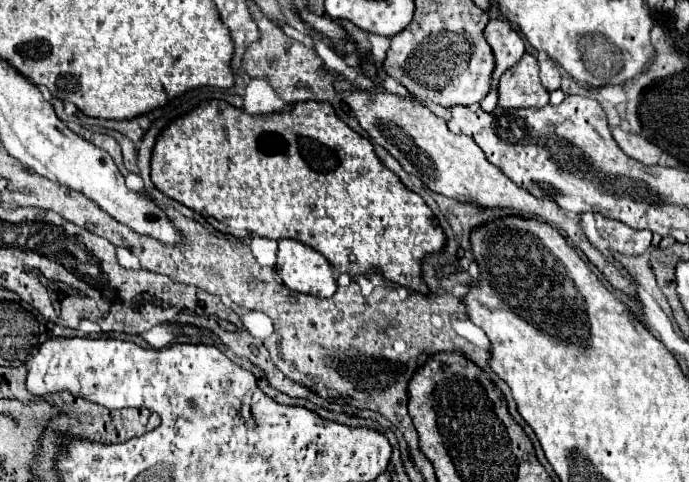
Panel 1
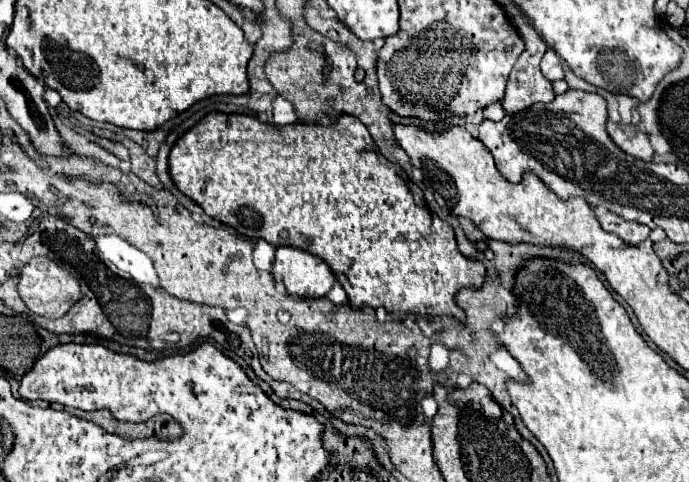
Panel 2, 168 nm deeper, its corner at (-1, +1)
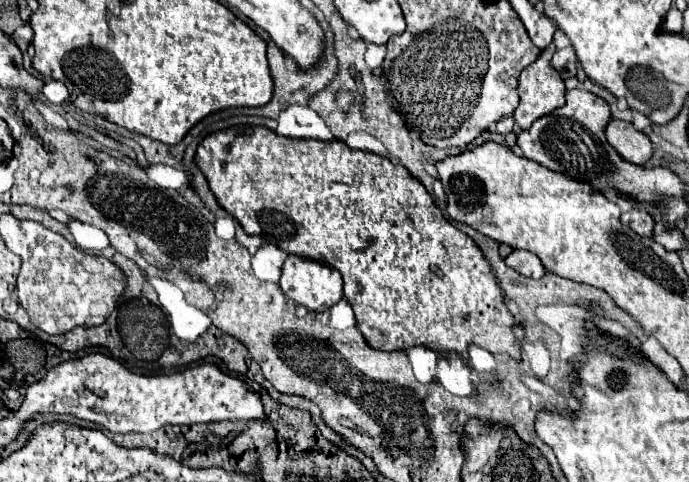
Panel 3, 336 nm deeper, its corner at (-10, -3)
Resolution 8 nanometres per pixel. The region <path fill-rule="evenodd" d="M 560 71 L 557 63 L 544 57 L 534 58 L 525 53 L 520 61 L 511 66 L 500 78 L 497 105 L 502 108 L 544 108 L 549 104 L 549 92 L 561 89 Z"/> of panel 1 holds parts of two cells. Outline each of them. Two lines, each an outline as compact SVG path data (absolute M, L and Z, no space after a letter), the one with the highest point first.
M525 53L500 78L497 105L502 108L544 108L549 104L549 92L539 78L538 58Z
M544 57L538 58L539 78L547 92L561 89L560 71L557 63Z

